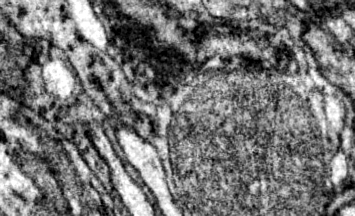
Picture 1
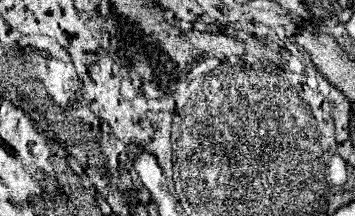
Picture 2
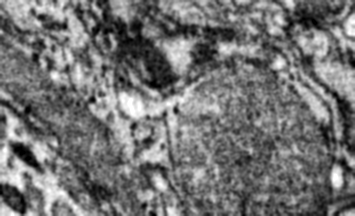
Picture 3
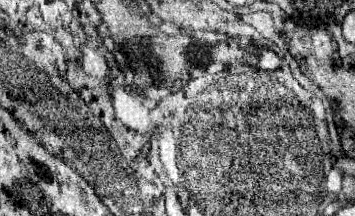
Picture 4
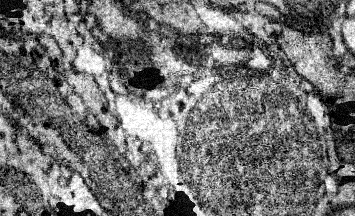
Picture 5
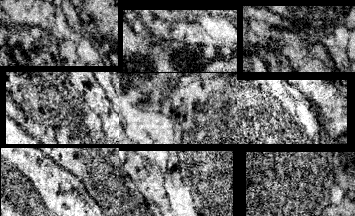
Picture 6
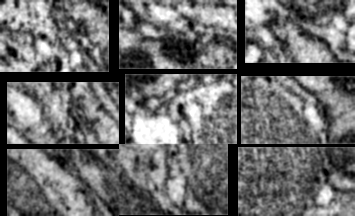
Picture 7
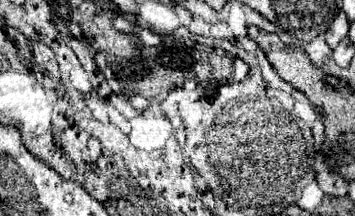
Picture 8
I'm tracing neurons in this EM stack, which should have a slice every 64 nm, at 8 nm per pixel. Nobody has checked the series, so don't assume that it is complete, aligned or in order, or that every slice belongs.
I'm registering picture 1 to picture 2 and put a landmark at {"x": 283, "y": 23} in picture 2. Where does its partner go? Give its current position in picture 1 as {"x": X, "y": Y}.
{"x": 283, "y": 20}

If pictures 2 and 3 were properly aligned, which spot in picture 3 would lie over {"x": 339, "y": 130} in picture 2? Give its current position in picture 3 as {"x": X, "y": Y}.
{"x": 340, "y": 130}

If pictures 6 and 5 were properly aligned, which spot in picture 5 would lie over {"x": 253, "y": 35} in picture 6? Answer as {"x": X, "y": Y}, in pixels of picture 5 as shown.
{"x": 247, "y": 30}

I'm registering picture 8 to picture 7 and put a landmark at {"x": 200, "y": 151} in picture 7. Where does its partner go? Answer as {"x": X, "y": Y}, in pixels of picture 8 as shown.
{"x": 206, "y": 153}

